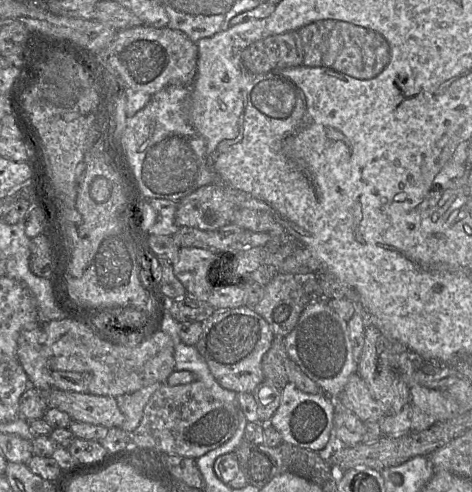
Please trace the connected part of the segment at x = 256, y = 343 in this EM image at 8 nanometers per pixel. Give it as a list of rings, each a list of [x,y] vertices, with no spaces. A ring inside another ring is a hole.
[[[252,308],[216,309],[202,322],[202,333],[196,348],[207,363],[216,381],[225,389],[236,393],[252,393],[263,382],[263,356],[270,349],[274,333],[270,325]]]

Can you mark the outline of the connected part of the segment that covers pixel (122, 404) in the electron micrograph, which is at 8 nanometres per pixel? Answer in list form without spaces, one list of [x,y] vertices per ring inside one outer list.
[[[153,383],[133,393],[119,395],[115,398],[120,411],[124,415],[124,421],[120,426],[121,429],[132,434],[140,423],[146,403],[161,384]]]

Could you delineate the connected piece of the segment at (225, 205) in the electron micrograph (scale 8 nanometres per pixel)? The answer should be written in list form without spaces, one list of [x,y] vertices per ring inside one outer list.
[[[215,183],[202,186],[177,202],[175,224],[204,231],[221,228],[232,222],[235,205]]]

